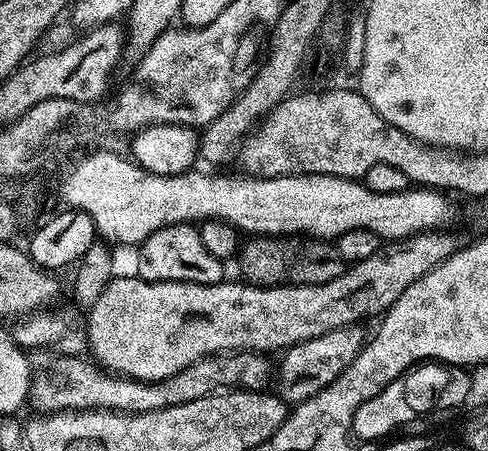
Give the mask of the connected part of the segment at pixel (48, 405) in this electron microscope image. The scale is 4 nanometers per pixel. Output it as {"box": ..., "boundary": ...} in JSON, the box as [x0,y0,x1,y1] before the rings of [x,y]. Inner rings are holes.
{"box":[29,351,273,413],"boundary":[[[232,351],[230,353],[224,353],[221,355],[209,355],[205,359],[198,359],[193,365],[189,365],[185,369],[181,369],[177,373],[173,373],[171,377],[165,377],[157,381],[156,383],[142,383],[139,379],[129,379],[122,375],[117,375],[114,373],[108,373],[104,368],[96,365],[94,362],[88,361],[86,363],[86,358],[76,357],[74,355],[65,355],[62,353],[52,354],[52,359],[47,359],[44,363],[36,362],[34,364],[32,373],[31,373],[31,393],[29,396],[30,406],[35,406],[34,409],[39,413],[54,413],[56,411],[94,411],[96,409],[100,411],[118,411],[120,413],[138,413],[140,411],[156,411],[157,409],[165,409],[166,407],[172,407],[173,405],[181,405],[182,403],[188,403],[189,401],[197,401],[201,397],[206,395],[214,395],[216,393],[222,392],[224,389],[238,389],[240,391],[260,391],[262,392],[267,382],[272,382],[273,379],[273,367],[270,367],[267,364],[268,356],[263,353],[256,353],[254,351]]]}

